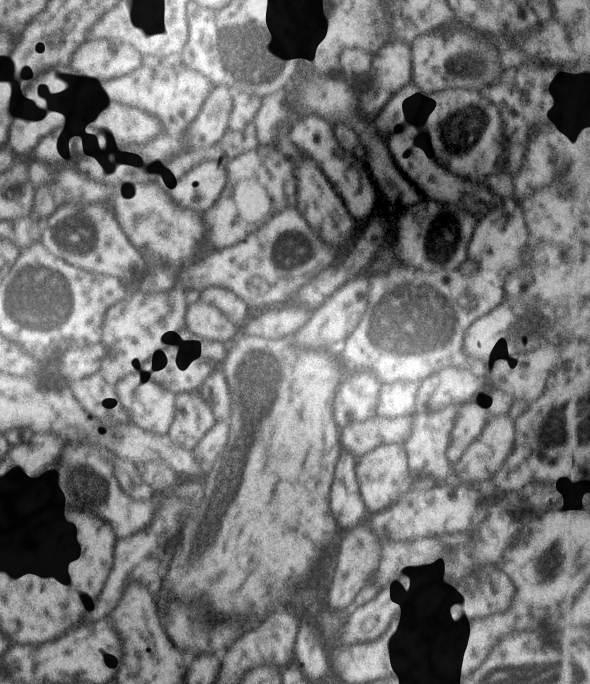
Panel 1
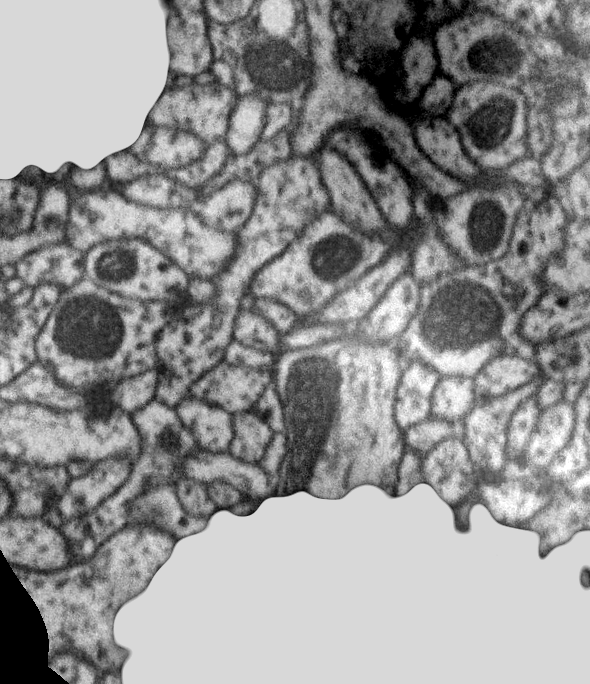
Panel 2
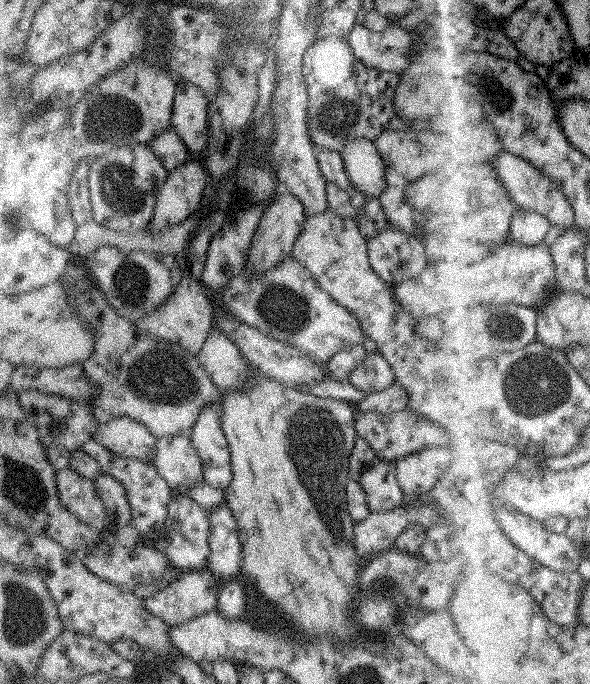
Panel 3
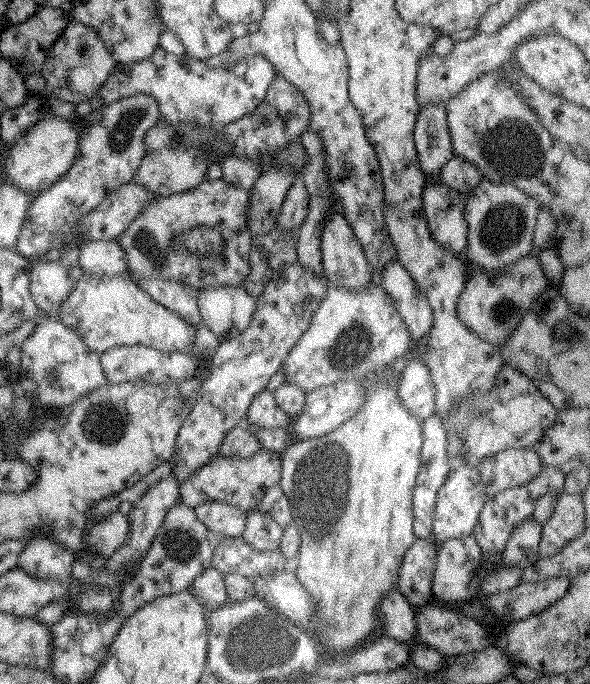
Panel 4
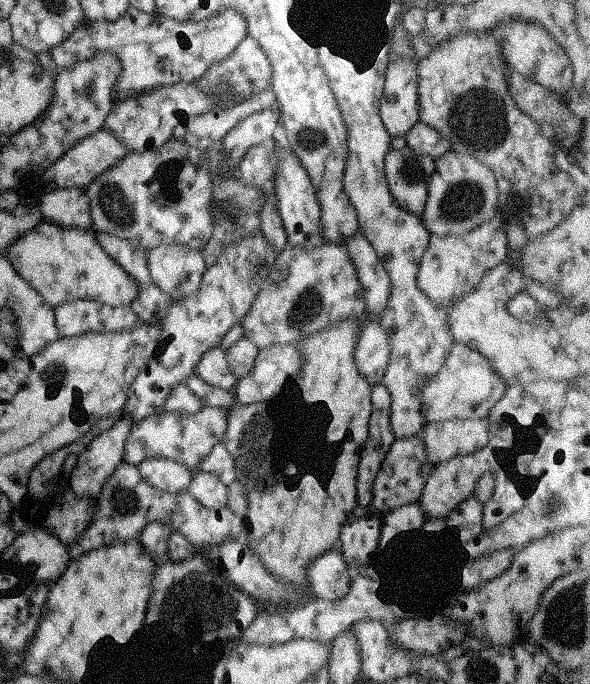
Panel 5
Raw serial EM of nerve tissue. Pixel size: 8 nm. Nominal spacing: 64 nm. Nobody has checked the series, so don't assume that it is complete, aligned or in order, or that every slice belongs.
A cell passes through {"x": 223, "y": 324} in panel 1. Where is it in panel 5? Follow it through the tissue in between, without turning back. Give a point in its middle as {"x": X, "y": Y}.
{"x": 214, "y": 369}

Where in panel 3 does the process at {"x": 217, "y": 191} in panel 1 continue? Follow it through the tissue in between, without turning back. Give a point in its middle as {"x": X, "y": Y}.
{"x": 396, "y": 256}

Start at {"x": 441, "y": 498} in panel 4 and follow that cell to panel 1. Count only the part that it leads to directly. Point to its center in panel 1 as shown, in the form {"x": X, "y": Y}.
{"x": 398, "y": 399}

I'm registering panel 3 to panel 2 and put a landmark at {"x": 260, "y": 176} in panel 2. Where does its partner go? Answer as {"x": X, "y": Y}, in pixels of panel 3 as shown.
{"x": 354, "y": 226}

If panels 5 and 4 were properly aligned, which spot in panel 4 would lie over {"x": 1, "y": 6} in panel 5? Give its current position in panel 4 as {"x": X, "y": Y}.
{"x": 31, "y": 57}

